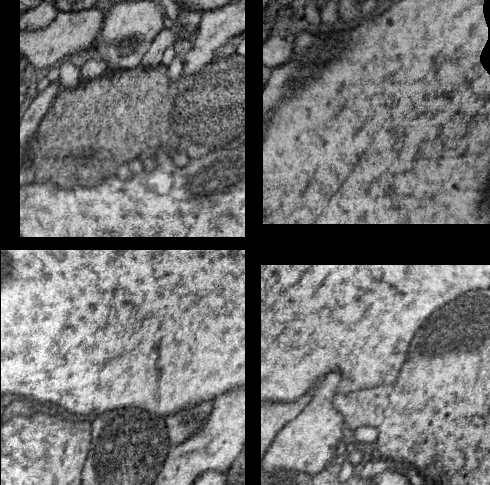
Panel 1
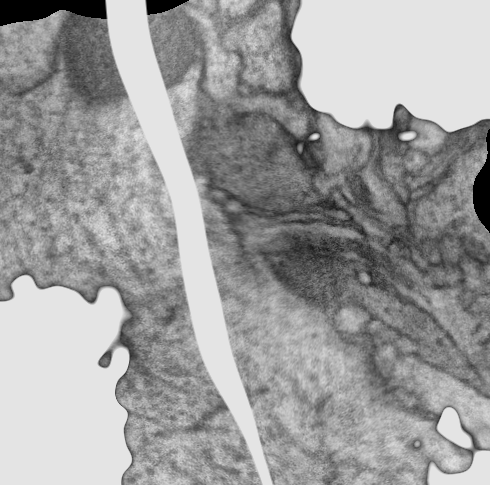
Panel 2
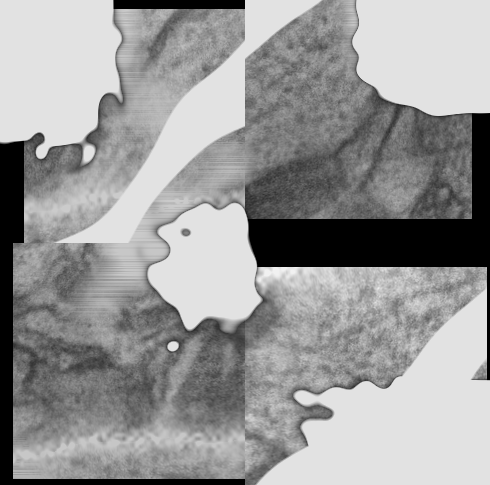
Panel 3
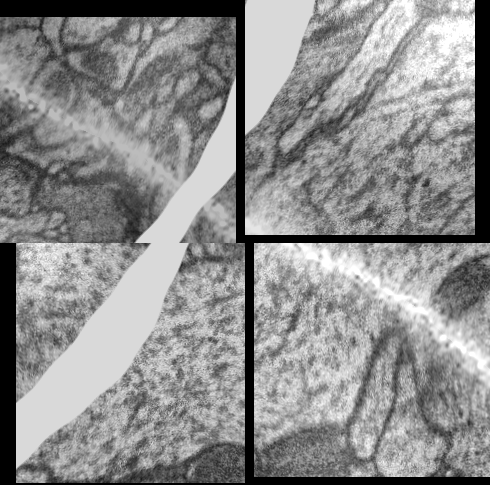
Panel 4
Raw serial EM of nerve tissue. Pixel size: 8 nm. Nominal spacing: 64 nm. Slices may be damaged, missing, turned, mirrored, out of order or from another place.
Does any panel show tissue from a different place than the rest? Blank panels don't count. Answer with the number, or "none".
none

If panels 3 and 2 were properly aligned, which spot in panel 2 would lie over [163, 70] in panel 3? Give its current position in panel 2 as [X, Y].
[391, 427]

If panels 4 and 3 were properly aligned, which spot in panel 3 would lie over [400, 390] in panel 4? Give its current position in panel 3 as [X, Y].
[401, 116]

